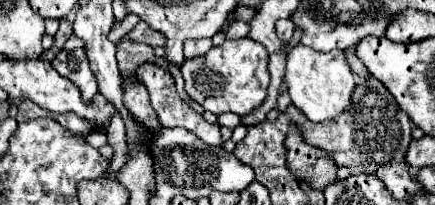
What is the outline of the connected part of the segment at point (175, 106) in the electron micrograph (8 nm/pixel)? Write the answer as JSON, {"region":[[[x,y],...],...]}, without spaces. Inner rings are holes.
{"region":[[[144,63],[136,71],[138,79],[146,85],[150,101],[164,127],[182,127],[208,145],[222,145],[220,127],[204,121],[202,115],[192,111],[176,93],[170,73],[152,63]]]}

